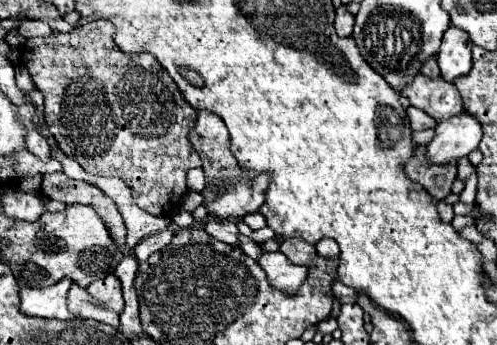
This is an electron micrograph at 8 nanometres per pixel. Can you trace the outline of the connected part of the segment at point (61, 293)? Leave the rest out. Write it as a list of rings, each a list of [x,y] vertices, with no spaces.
[[[59,280],[49,288],[23,288],[21,290],[21,312],[27,316],[69,320],[75,318],[67,308],[67,292],[73,280]]]

